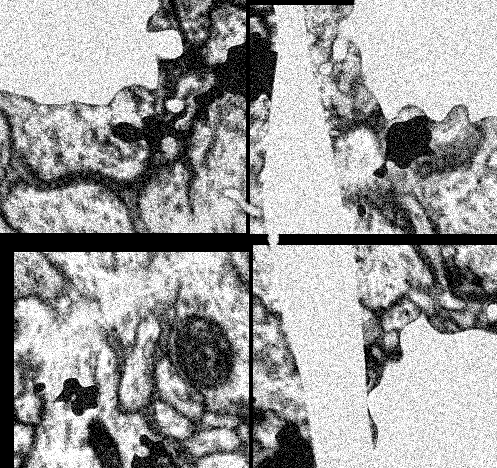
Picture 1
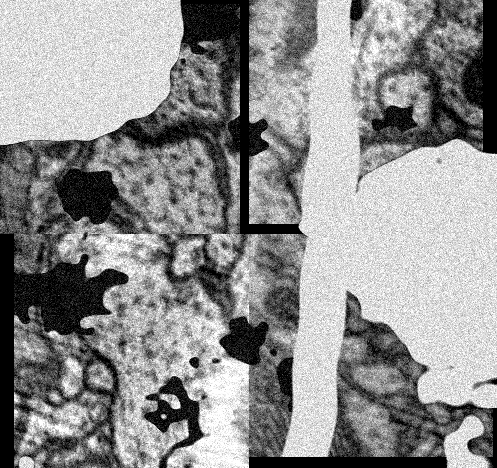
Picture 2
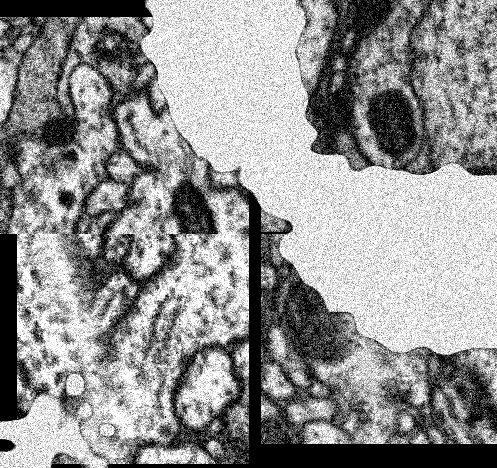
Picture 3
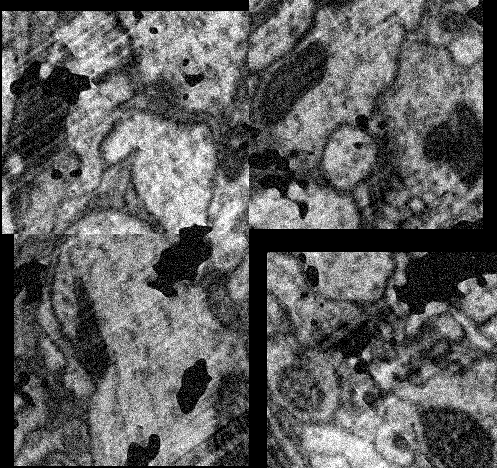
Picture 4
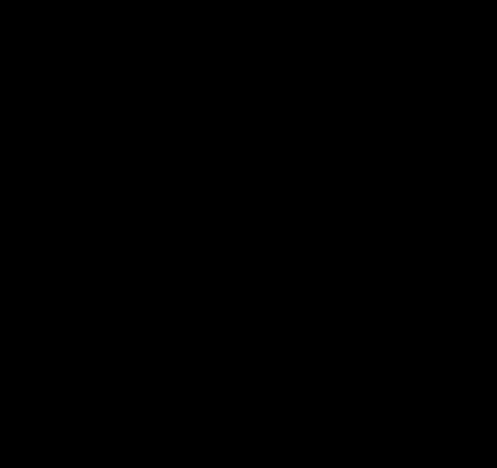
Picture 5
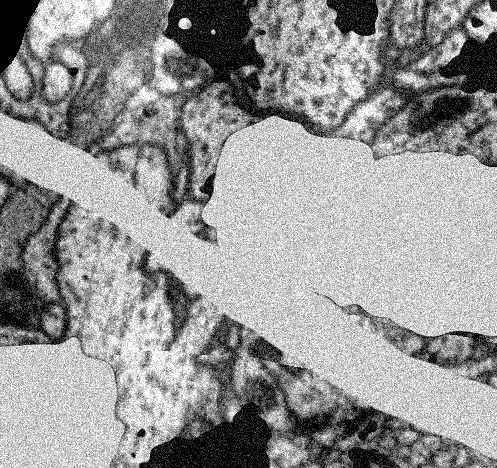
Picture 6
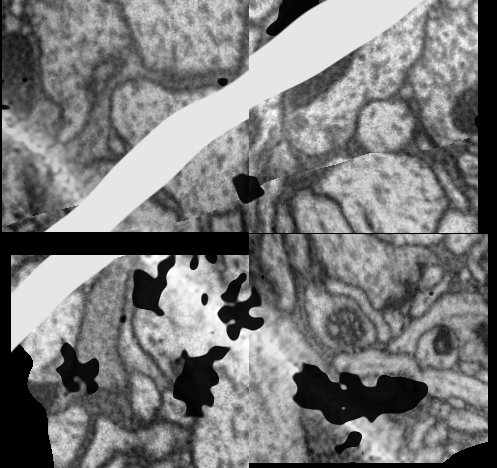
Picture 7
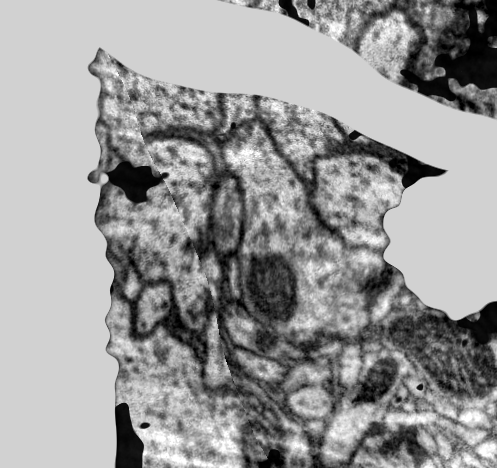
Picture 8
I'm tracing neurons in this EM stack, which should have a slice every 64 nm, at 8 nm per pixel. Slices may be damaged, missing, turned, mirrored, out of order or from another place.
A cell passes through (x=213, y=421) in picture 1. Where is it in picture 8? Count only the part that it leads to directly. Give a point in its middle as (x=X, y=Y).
(x=332, y=350)

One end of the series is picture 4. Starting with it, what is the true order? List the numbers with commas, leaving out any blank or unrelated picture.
4, 7, 2, 6, 8, 1, 3

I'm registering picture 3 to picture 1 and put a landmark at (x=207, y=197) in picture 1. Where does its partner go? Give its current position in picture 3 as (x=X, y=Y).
(x=113, y=408)

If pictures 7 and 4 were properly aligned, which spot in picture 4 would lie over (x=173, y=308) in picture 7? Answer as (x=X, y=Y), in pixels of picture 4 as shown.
(x=93, y=282)

